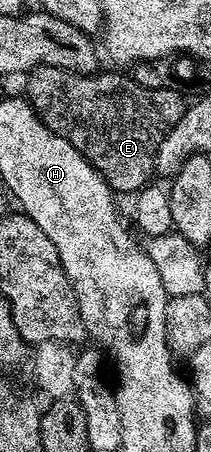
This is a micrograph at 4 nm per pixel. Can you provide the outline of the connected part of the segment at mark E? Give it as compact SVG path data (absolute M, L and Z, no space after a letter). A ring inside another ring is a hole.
M35 67L28 72L27 79L31 82L26 85L24 94L30 105L35 109L41 123L51 129L51 133L59 133L94 169L107 181L107 185L114 192L129 191L136 193L146 186L147 181L154 178L157 165L157 150L167 137L167 133L183 117L187 106L186 100L181 100L181 91L171 88L144 88L128 74L125 75L81 75L78 71L65 71L61 67ZM41 102L53 107L53 119L49 111Z

